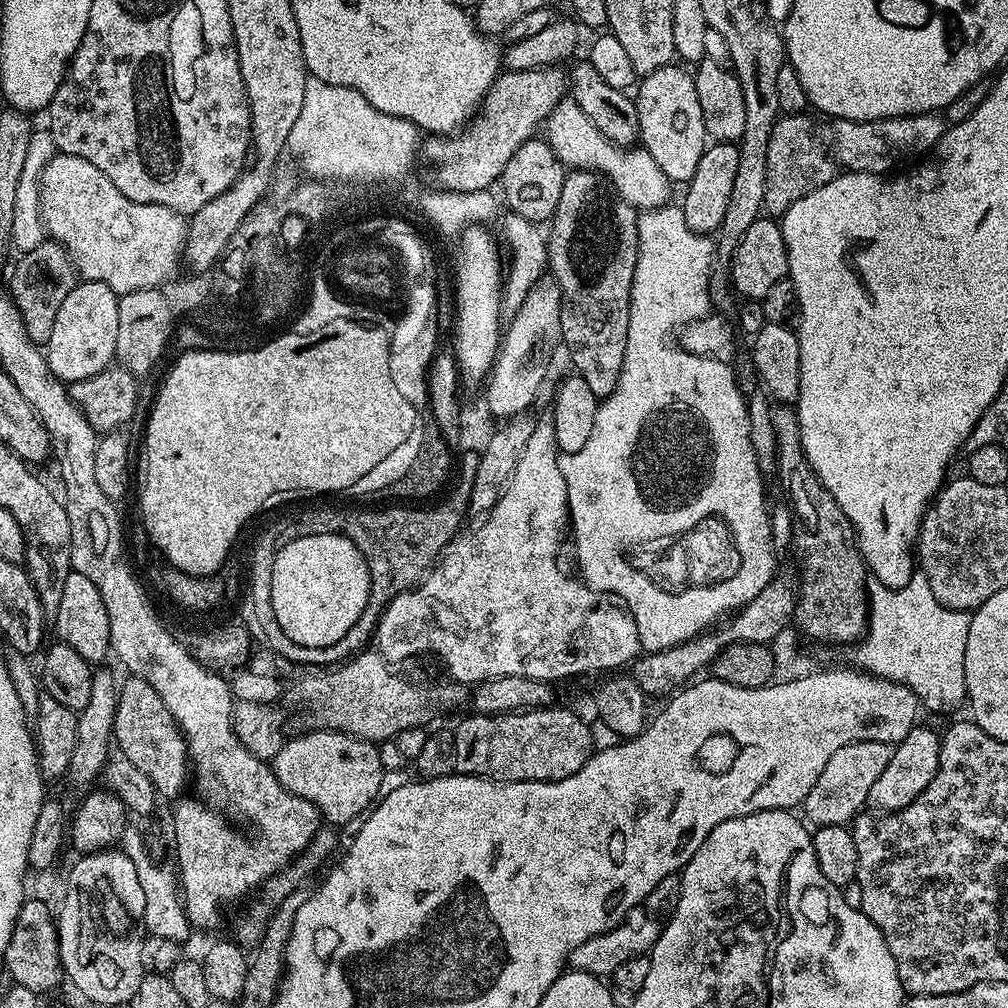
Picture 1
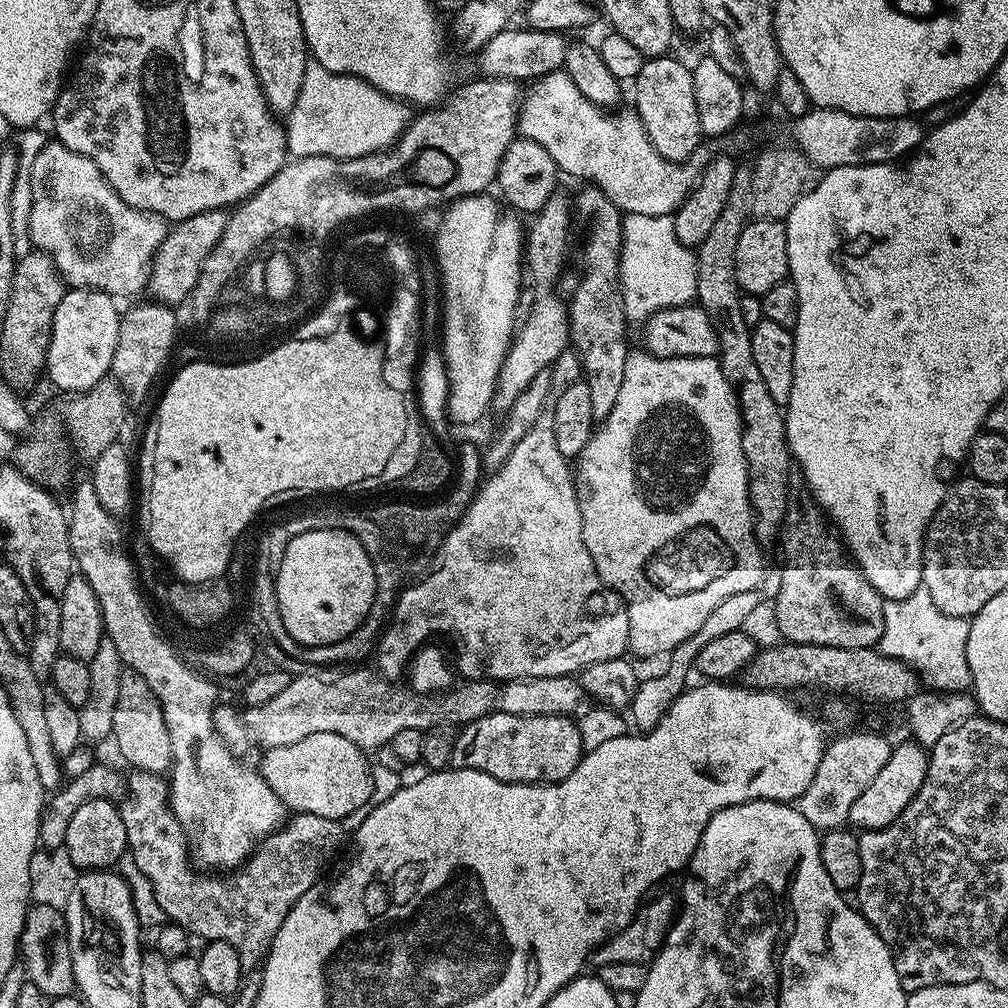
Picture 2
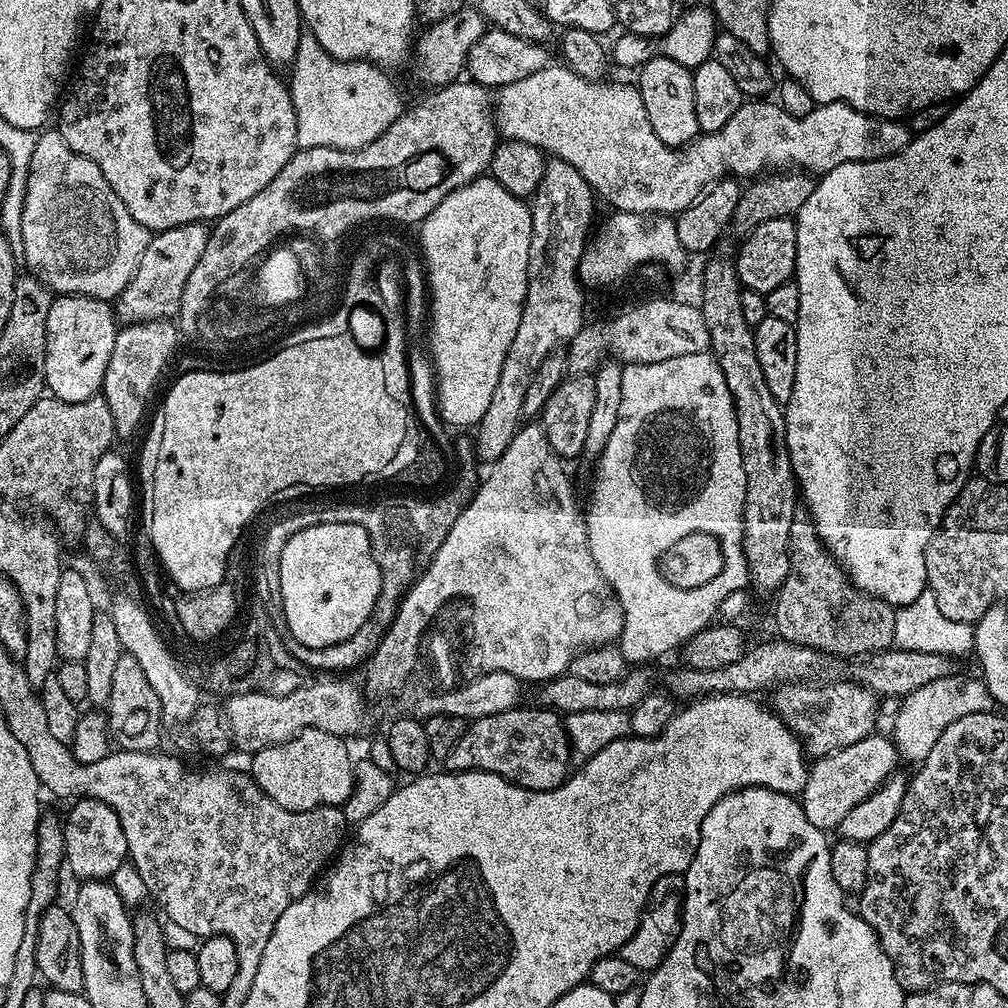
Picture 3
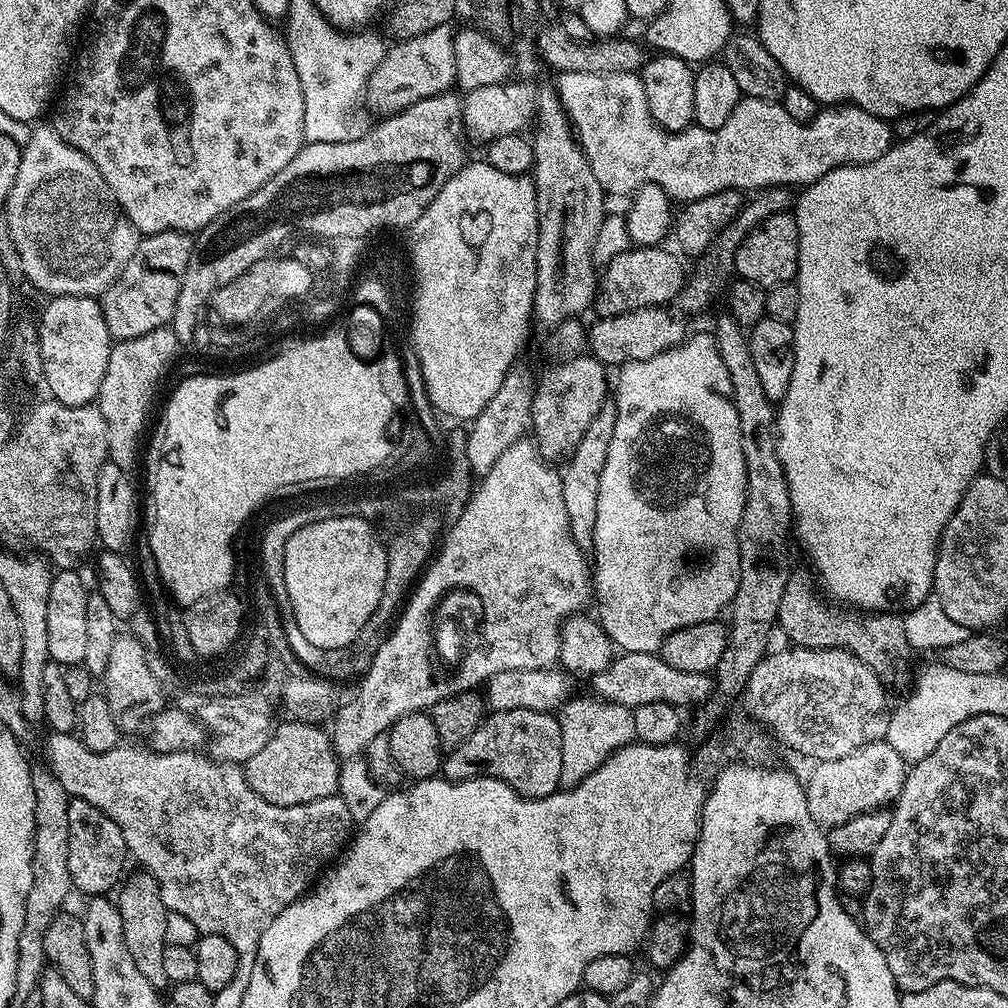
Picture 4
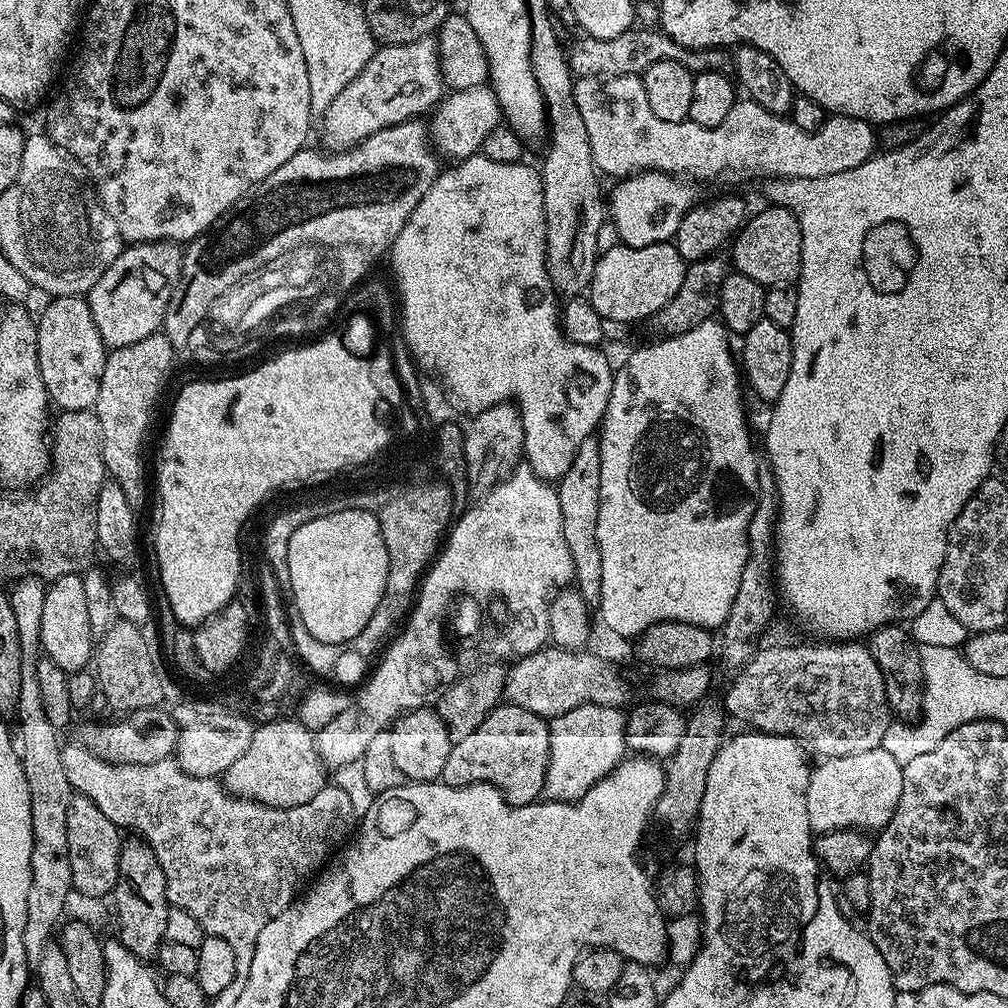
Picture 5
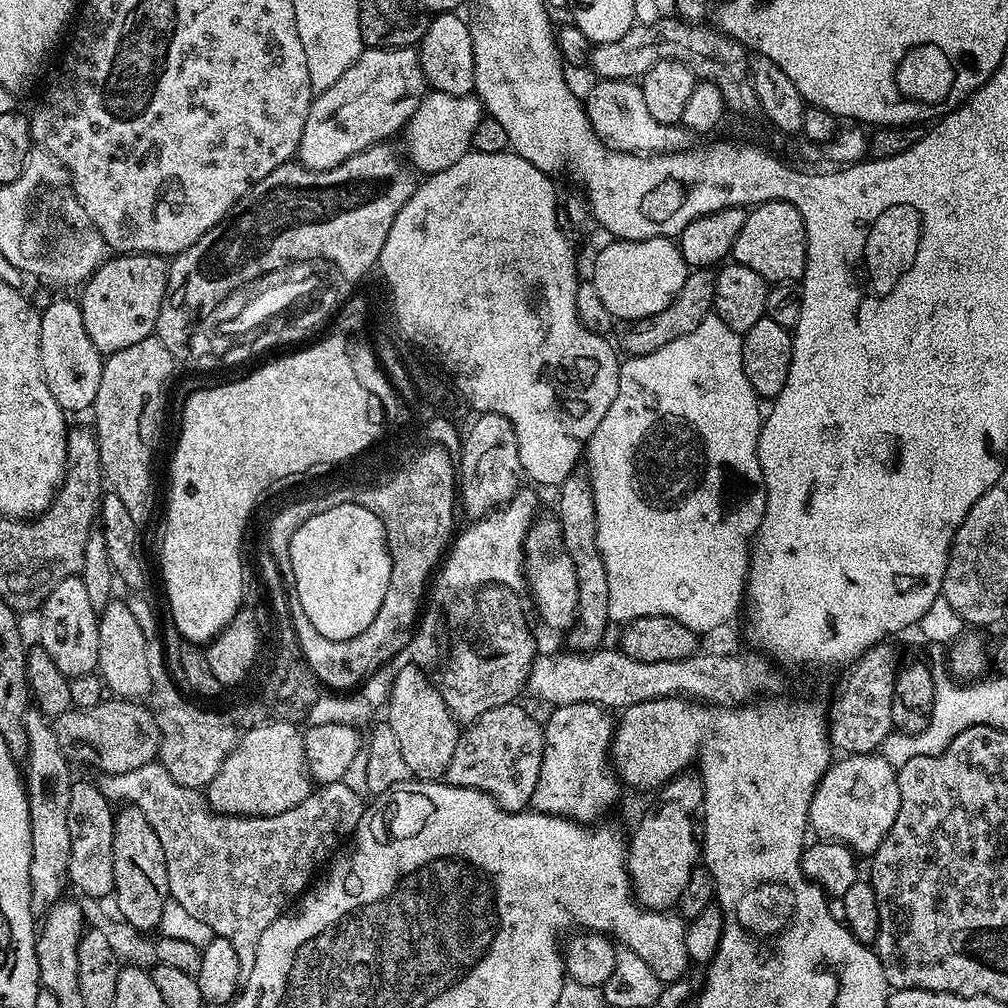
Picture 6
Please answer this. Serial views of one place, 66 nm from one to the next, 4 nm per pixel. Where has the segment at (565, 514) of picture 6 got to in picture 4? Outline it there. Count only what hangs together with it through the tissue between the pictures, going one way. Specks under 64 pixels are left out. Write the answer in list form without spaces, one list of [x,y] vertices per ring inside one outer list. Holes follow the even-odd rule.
[[[606,398],[598,406],[598,414],[590,418],[574,454],[560,472],[562,499],[566,506],[566,518],[570,518],[570,534],[583,550],[591,549],[594,542],[594,522],[598,522],[598,486],[602,486],[602,470],[606,467],[606,454],[610,454],[610,441],[614,439],[614,422],[617,421],[616,401]]]

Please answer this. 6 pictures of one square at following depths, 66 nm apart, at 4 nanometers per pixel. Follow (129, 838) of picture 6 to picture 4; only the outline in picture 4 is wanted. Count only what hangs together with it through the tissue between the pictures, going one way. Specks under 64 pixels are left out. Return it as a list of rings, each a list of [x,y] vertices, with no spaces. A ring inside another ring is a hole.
[[[136,870],[136,873],[130,876],[123,881],[119,889],[121,892],[118,907],[122,914],[122,934],[126,934],[126,946],[130,949],[130,955],[134,957],[134,962],[146,978],[146,982],[150,982],[153,987],[160,990],[168,984],[162,955],[162,950],[168,944],[166,942],[168,907],[162,902],[158,882],[153,876],[143,870]]]

